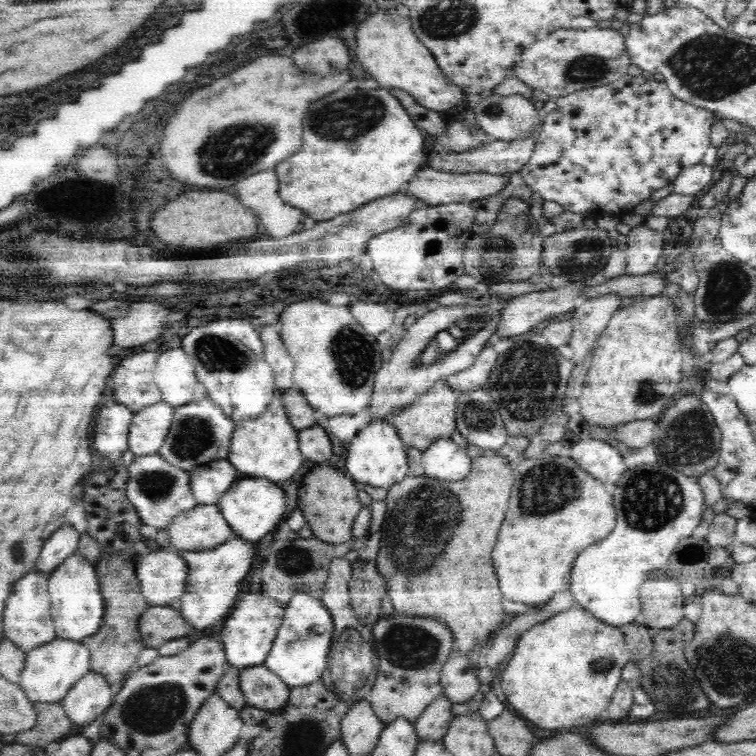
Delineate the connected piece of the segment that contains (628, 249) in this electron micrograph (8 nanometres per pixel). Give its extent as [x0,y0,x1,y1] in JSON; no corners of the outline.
[624,225,663,275]

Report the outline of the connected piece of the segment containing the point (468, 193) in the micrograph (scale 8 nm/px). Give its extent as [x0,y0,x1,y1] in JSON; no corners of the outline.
[400,165,509,206]

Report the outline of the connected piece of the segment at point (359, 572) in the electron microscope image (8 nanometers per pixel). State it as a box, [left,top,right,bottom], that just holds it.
[350,563,387,626]

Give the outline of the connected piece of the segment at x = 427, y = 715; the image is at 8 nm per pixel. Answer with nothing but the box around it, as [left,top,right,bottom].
[415,694,453,742]

